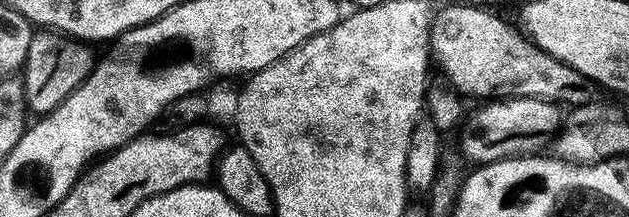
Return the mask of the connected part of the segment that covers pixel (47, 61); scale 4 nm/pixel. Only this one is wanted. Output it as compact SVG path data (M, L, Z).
M40 30L32 34L27 61L21 68L21 78L24 85L24 97L26 106L36 116L42 117L49 111L58 109L65 97L73 93L87 80L87 75L93 66L90 46L76 41L62 33Z

